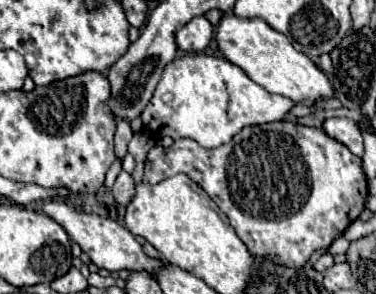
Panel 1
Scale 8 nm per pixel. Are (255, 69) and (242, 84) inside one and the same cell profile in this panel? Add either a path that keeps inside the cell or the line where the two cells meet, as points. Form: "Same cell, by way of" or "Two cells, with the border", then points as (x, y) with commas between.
Two cells, with the border (224, 57), (230, 63), (240, 67), (252, 81), (264, 87), (266, 91), (283, 95), (295, 104)

